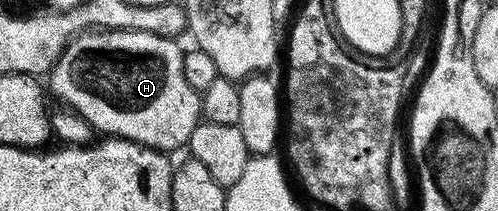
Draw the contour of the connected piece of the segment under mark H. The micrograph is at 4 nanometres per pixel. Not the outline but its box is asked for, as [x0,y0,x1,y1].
[46,30,202,154]

